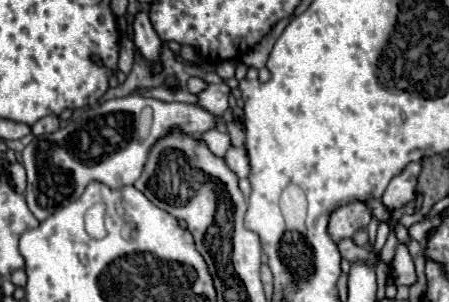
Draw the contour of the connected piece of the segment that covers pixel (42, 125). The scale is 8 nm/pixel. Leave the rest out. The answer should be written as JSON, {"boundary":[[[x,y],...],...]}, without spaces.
{"boundary":[[[55,114],[43,116],[43,118],[39,118],[39,120],[31,126],[31,130],[33,130],[35,136],[47,134],[47,132],[55,132],[55,128],[59,128],[59,116],[55,116]]]}

